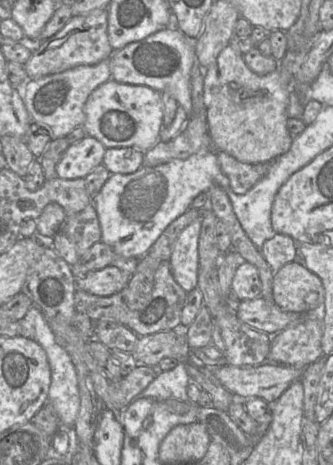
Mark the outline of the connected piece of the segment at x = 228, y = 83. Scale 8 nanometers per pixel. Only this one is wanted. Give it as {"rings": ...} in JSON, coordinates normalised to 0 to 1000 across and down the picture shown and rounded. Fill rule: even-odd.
{"rings":[[[694,95],[679,99],[619,148],[613,168],[619,252],[643,314],[724,348],[757,353],[823,346],[859,329],[880,303],[880,292],[862,277],[874,183],[853,174],[838,148],[799,161],[769,159],[739,140],[730,116],[712,112]]]}

